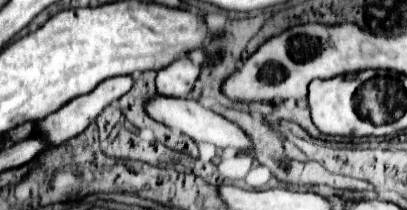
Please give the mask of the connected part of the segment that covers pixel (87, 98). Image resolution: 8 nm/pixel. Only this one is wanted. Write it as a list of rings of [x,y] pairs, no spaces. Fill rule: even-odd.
[[[116,76],[116,78],[108,78],[104,82],[100,82],[92,92],[88,94],[82,94],[82,96],[76,96],[74,100],[70,100],[68,104],[64,104],[60,110],[52,112],[50,116],[46,116],[40,124],[44,124],[44,128],[40,128],[40,132],[48,138],[50,144],[58,146],[70,138],[74,138],[76,134],[84,132],[100,114],[106,106],[110,106],[114,100],[118,100],[120,96],[124,96],[134,84],[134,76]]]

